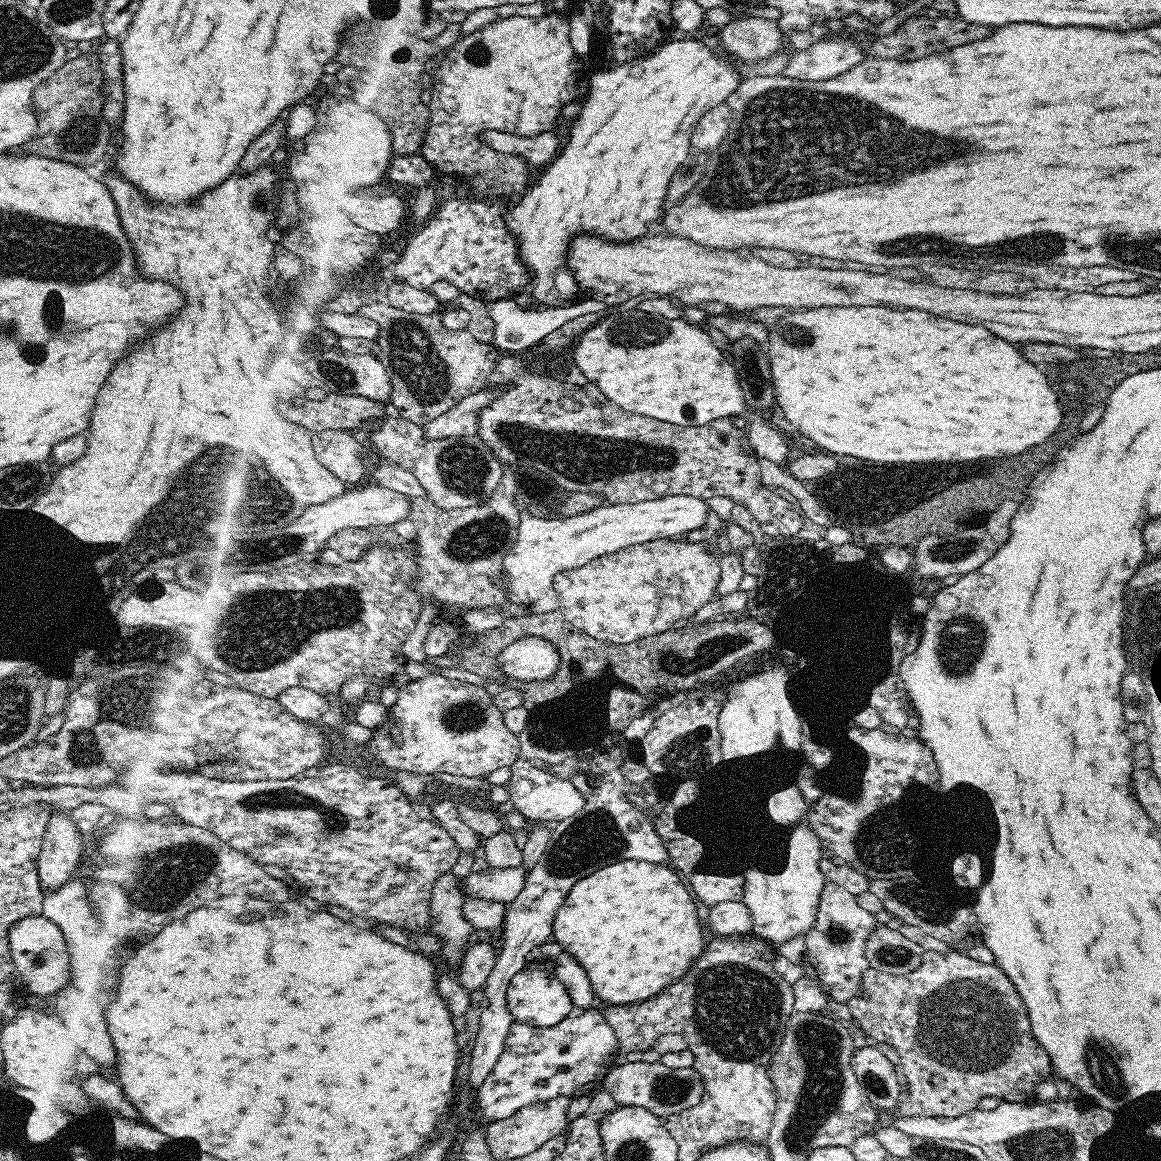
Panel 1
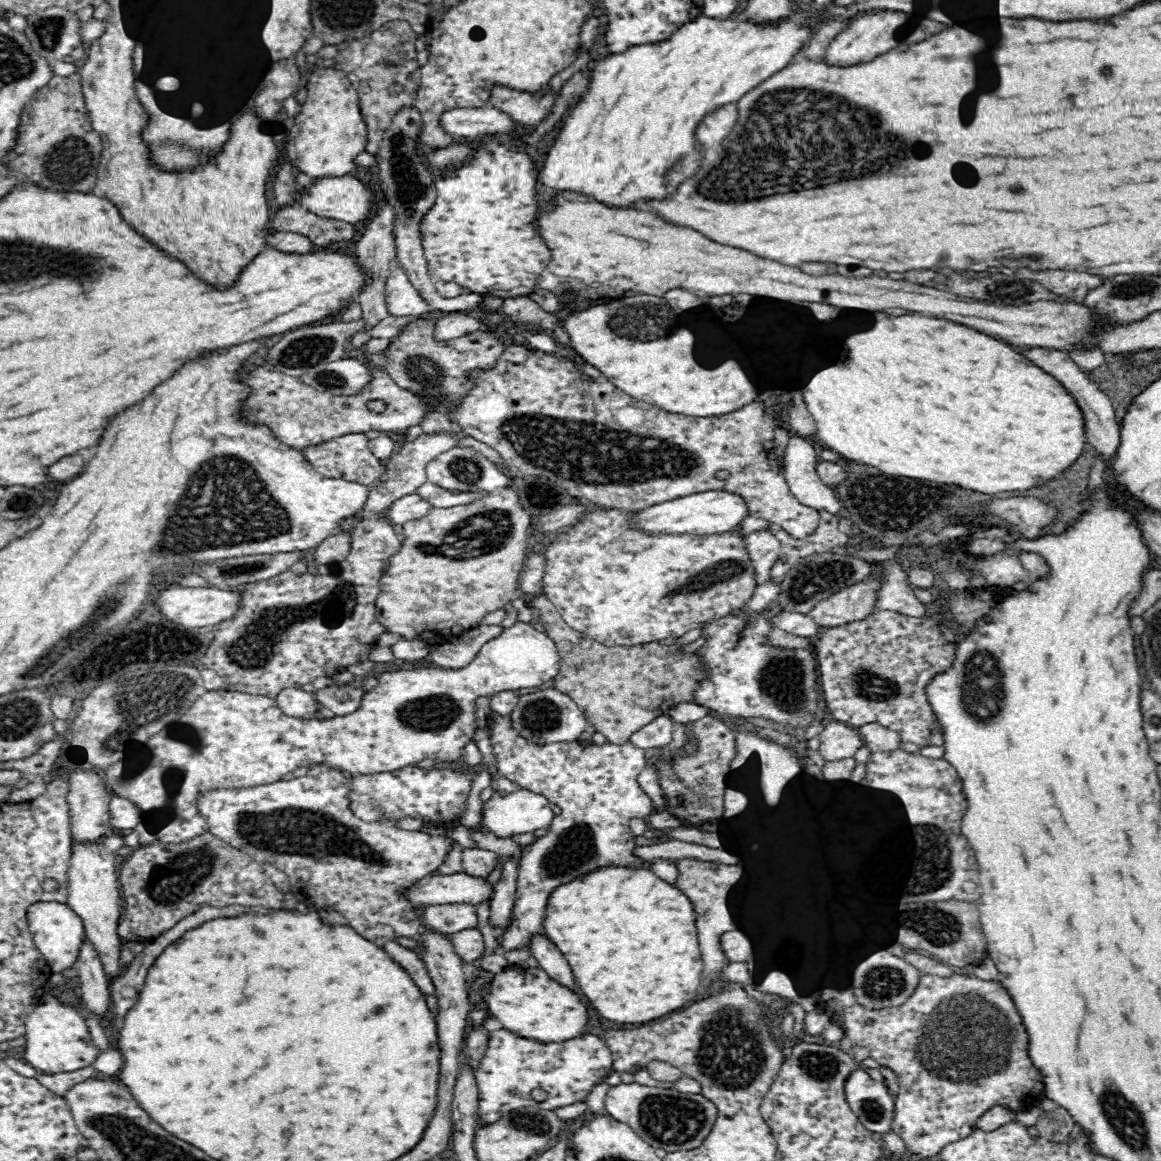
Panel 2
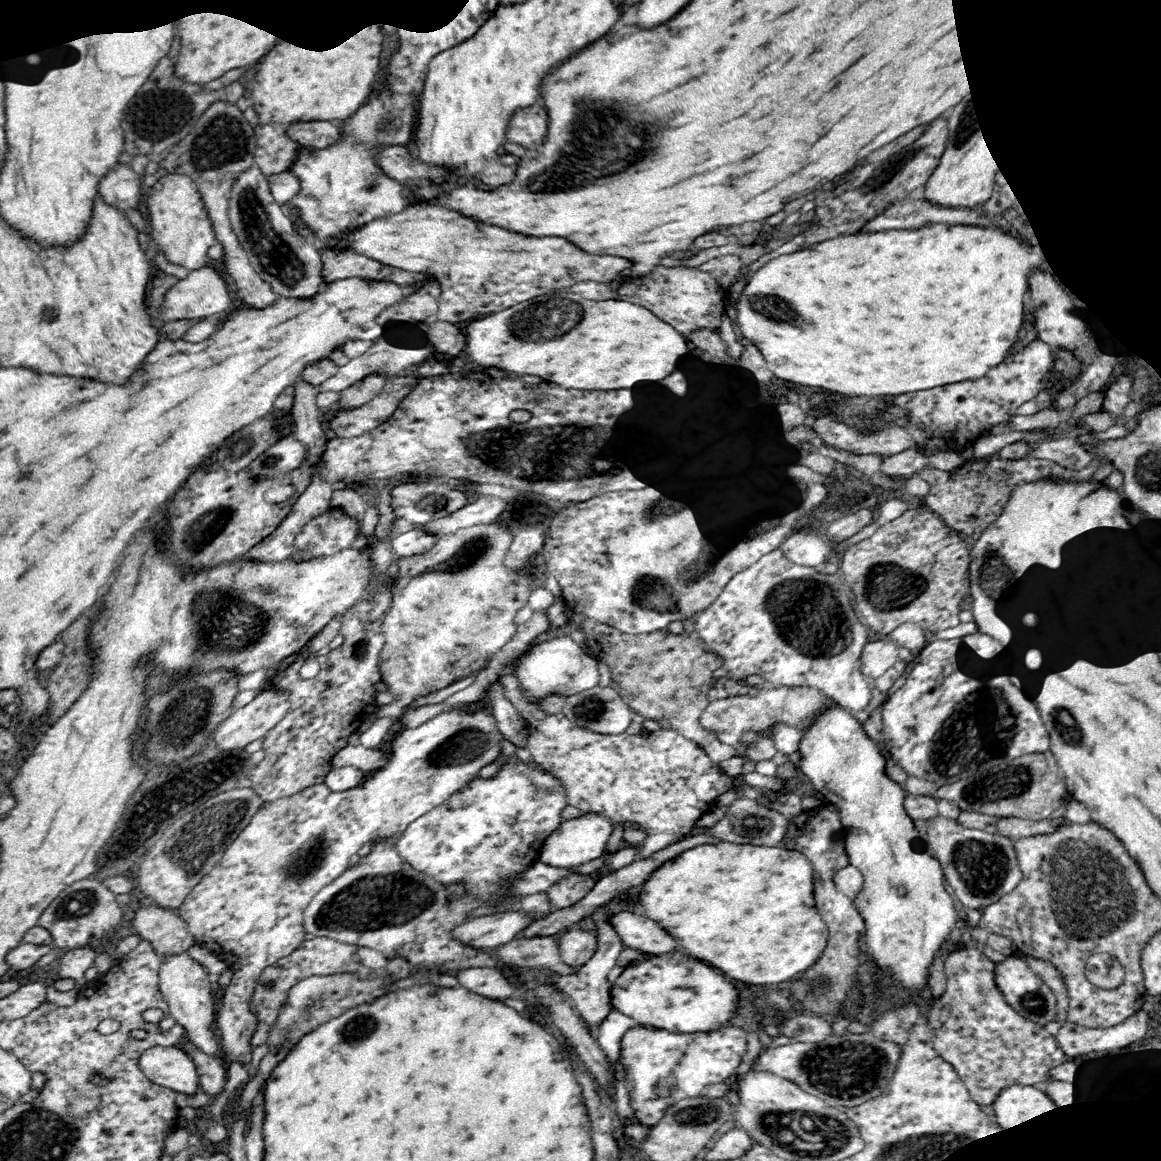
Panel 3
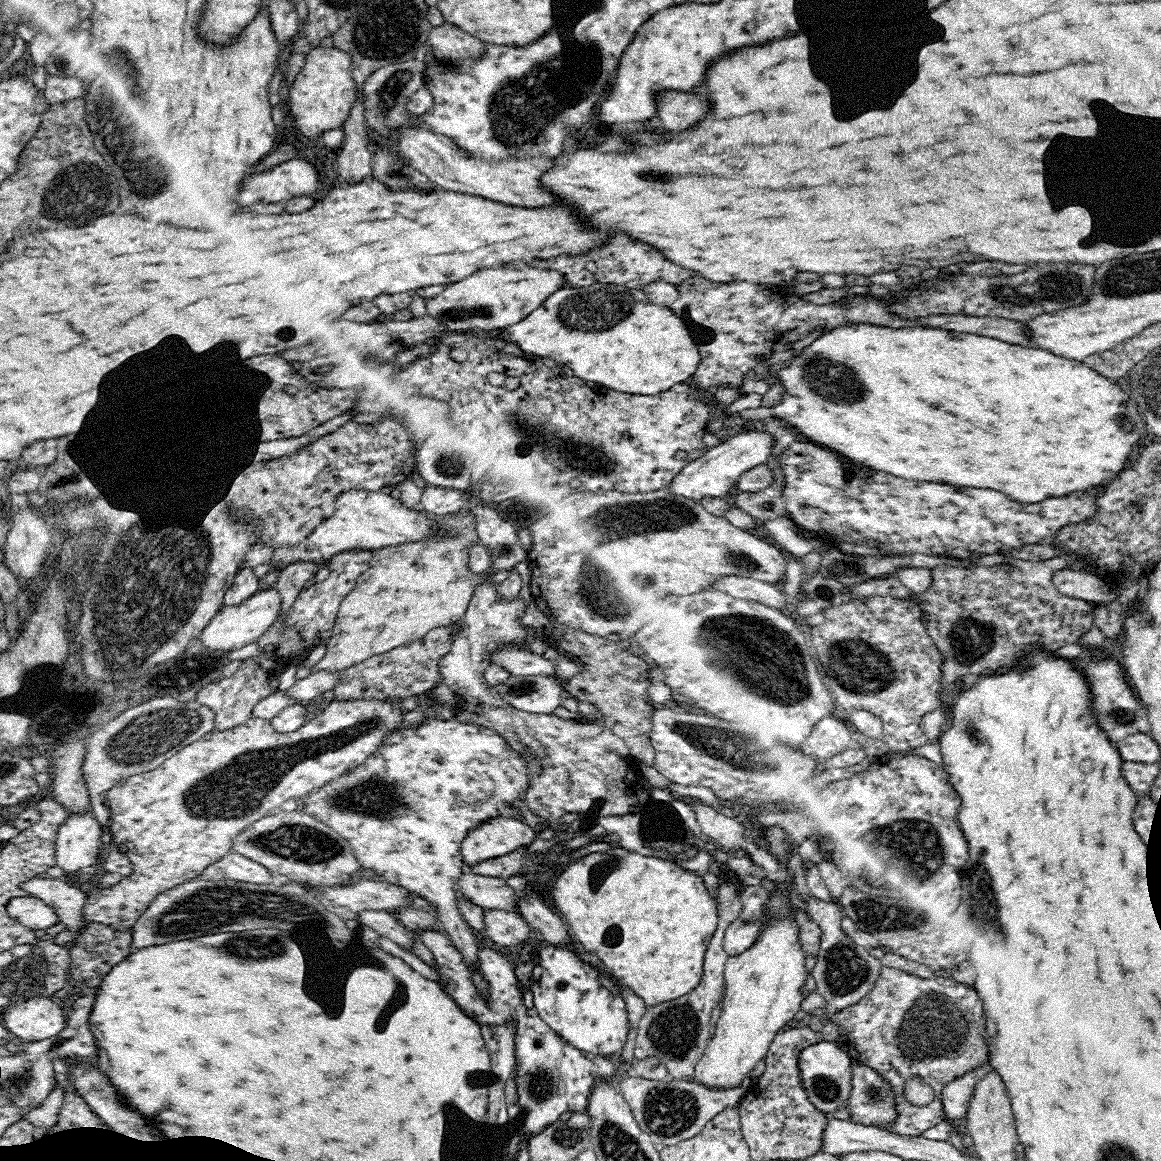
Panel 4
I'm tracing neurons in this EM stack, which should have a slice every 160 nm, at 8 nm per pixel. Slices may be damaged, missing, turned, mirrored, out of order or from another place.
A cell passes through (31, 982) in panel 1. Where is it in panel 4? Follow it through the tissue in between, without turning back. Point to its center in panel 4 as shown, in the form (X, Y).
(27, 910)

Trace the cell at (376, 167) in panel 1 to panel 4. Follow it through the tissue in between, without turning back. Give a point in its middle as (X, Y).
(323, 96)

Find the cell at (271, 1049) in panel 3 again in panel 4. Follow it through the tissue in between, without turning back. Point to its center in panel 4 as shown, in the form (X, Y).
(205, 907)

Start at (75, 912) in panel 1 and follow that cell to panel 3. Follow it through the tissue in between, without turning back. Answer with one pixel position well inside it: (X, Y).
(184, 984)

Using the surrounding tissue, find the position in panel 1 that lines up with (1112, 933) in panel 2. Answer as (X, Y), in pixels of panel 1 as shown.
(1096, 916)

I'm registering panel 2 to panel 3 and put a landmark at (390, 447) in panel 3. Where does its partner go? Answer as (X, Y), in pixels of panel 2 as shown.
(437, 403)

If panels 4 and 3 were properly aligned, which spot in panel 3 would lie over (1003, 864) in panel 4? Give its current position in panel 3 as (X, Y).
(1081, 698)

